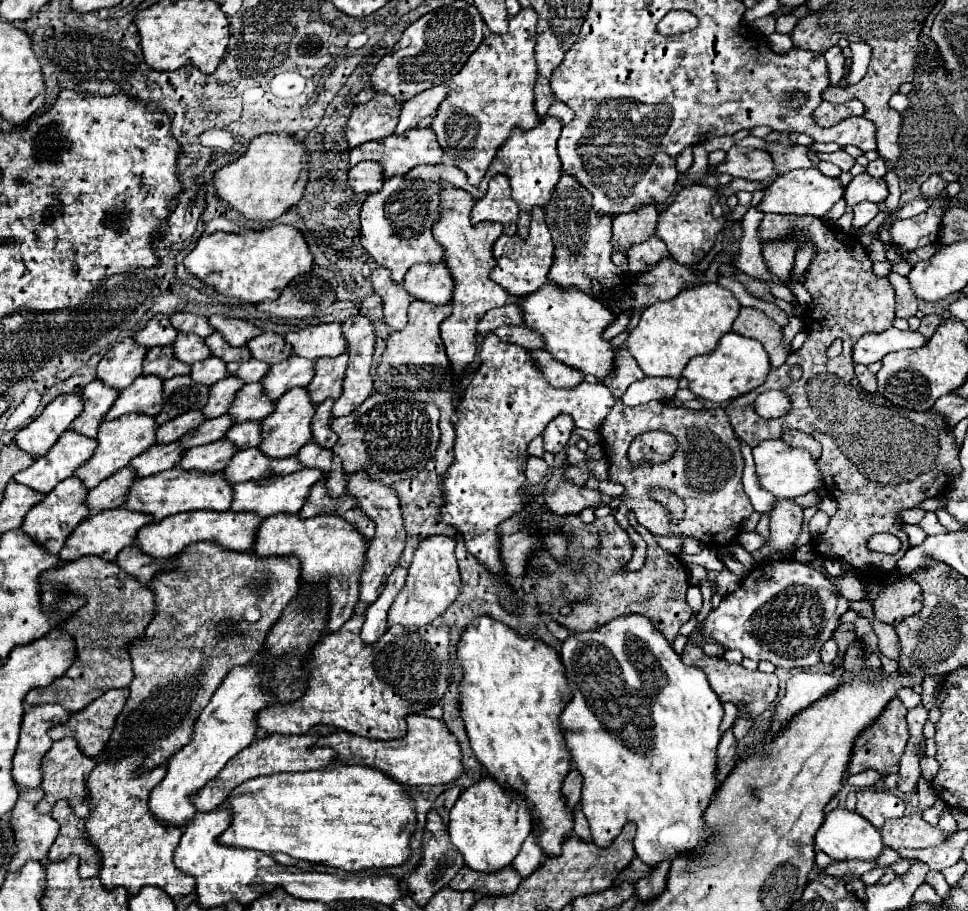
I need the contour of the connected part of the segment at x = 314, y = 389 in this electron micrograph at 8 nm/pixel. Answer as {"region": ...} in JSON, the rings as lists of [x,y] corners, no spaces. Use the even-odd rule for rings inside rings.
{"region":[[[340,355],[336,359],[318,359],[314,367],[314,379],[310,381],[308,395],[314,405],[326,399],[338,399],[342,393],[342,379],[348,365],[348,355]]]}

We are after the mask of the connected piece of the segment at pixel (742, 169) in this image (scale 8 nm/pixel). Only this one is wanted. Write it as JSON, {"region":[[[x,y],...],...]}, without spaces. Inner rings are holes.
{"region":[[[734,145],[728,151],[726,161],[716,169],[718,173],[728,173],[732,177],[742,177],[750,181],[768,181],[776,177],[774,161],[764,149],[744,149]]]}

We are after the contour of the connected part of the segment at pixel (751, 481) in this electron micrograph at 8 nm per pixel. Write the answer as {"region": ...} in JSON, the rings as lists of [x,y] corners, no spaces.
{"region":[[[740,441],[740,447],[742,447],[742,457],[744,457],[744,491],[746,495],[750,497],[754,509],[758,513],[764,513],[764,511],[770,511],[772,505],[776,503],[774,495],[770,495],[768,491],[764,491],[760,485],[758,485],[758,479],[756,479],[756,473],[754,473],[754,461],[752,461],[752,449]]]}

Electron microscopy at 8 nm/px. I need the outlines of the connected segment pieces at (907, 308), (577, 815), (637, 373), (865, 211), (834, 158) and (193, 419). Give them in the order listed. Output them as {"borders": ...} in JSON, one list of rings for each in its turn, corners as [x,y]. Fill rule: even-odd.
{"borders":[[[[890,273],[888,281],[892,283],[894,291],[896,291],[896,317],[912,317],[918,311],[918,299],[914,297],[910,283],[906,277],[898,275],[898,273]]],[[[576,805],[576,807],[574,807],[574,833],[576,833],[580,839],[586,839],[586,837],[590,837],[588,821],[586,821],[584,813],[580,811],[580,805]]],[[[618,347],[614,355],[614,369],[608,377],[602,379],[602,383],[612,391],[614,397],[622,397],[628,385],[640,379],[646,379],[646,375],[640,371],[638,363],[632,359],[626,347]]],[[[870,201],[858,203],[852,211],[854,211],[854,221],[852,221],[852,225],[854,225],[856,229],[864,227],[866,223],[870,223],[870,221],[876,217],[876,213],[878,213],[876,203],[870,203]]],[[[836,151],[836,153],[826,153],[826,155],[820,155],[822,161],[830,161],[830,163],[836,163],[842,171],[850,171],[850,167],[856,163],[854,157],[850,157],[846,151]]],[[[188,411],[184,415],[178,415],[176,419],[170,419],[168,423],[162,423],[156,429],[156,443],[172,443],[176,439],[180,439],[184,433],[188,433],[190,429],[198,427],[204,421],[204,415],[200,411]]]]}

